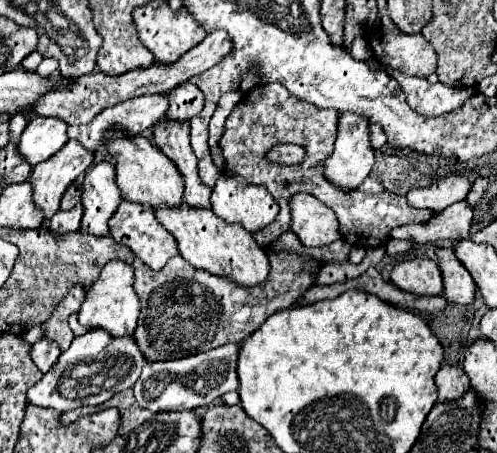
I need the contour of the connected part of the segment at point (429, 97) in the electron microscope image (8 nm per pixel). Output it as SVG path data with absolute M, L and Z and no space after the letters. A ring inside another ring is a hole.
M388 71L390 77L398 79L398 83L402 85L406 97L408 97L408 105L424 115L424 117L440 117L446 115L454 109L458 109L470 95L476 93L476 89L454 89L442 83L430 85L426 79L414 79L408 77L404 73L396 73L396 71Z

